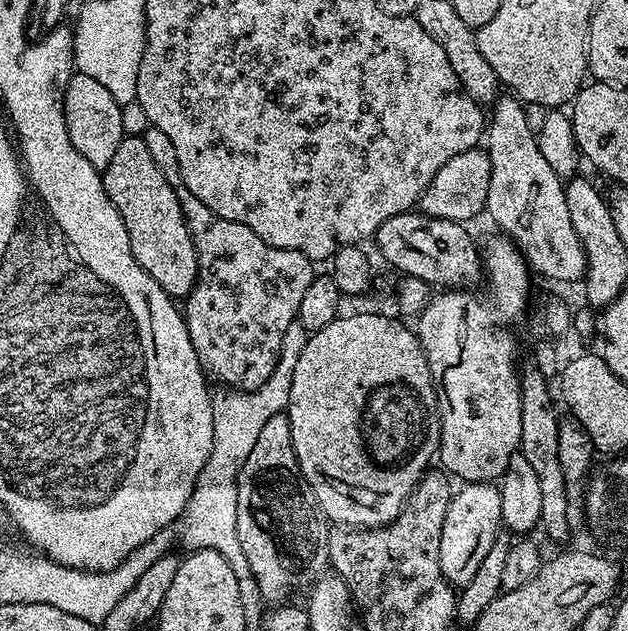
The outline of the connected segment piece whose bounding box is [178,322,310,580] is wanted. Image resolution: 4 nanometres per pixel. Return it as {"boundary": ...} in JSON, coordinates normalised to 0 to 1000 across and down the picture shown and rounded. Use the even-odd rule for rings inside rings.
{"boundary":[[[476,510],[463,513],[449,536],[446,571],[436,593],[403,621],[377,621],[376,616],[342,620],[338,629],[341,656],[341,707],[334,726],[317,748],[311,773],[283,826],[287,856],[301,873],[338,870],[354,878],[366,892],[376,914],[393,918],[400,906],[377,840],[377,754],[403,713],[417,677],[436,659],[452,653],[462,631],[462,605],[468,605],[468,578],[475,561],[487,548],[494,528]]]}

